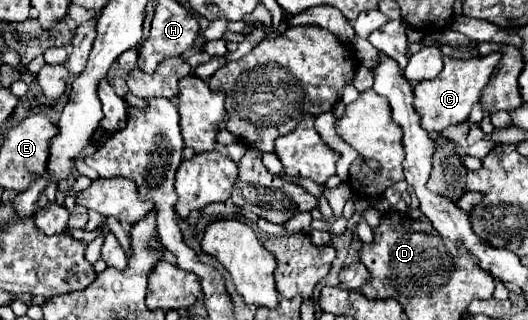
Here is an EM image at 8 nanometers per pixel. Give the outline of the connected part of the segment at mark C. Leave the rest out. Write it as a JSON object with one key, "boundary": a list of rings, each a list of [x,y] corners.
{"boundary":[[[492,53],[482,59],[454,59],[454,57],[444,57],[444,69],[440,71],[438,77],[430,81],[420,81],[414,87],[414,109],[420,115],[420,123],[426,131],[444,131],[450,125],[458,125],[468,119],[472,105],[480,99],[482,89],[486,87],[494,67],[500,61],[500,53]]]}

